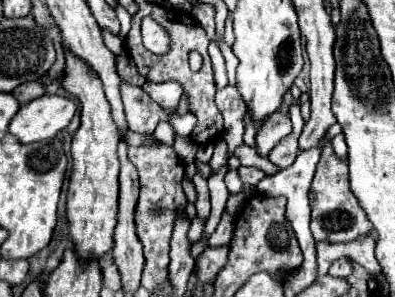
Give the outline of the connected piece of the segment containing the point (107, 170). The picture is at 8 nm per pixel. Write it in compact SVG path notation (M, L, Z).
M64 45L66 67L60 77L62 89L66 89L74 99L80 101L80 127L72 137L70 155L72 155L72 173L68 185L68 221L70 221L70 235L74 239L74 247L78 255L84 259L90 255L104 255L112 247L114 227L116 227L116 213L118 213L118 127L112 119L110 103L102 91L102 83L98 83L98 73L82 63L74 53L70 53Z

